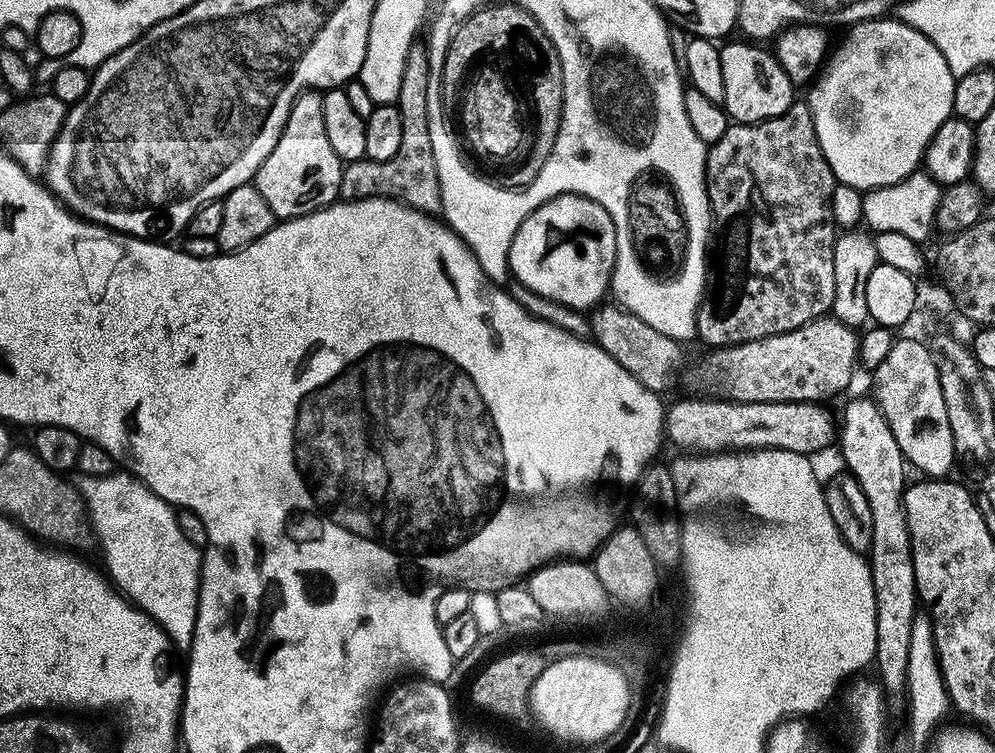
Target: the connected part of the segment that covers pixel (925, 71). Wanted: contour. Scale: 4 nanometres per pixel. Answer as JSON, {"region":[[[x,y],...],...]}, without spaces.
{"region":[[[899,18],[866,20],[848,34],[811,85],[812,93],[806,97],[806,103],[812,110],[822,154],[826,154],[826,162],[830,162],[837,181],[867,194],[917,175],[934,134],[942,130],[947,120],[953,119],[958,79],[930,38]]]}

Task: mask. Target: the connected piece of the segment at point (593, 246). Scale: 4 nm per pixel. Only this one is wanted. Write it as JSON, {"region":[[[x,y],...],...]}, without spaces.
{"region":[[[559,196],[522,222],[507,261],[515,283],[550,302],[588,314],[600,308],[606,300],[604,295],[609,295],[617,254],[614,218],[598,202],[584,196]]]}

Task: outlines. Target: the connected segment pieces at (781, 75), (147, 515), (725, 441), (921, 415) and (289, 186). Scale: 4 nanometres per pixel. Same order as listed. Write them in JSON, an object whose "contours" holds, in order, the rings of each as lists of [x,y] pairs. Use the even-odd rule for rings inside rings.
{"contours":[[[[752,42],[732,43],[725,43],[720,48],[722,75],[726,81],[723,107],[729,117],[738,124],[761,124],[789,112],[797,99],[798,88],[775,55],[769,49],[768,52],[764,49],[767,47],[757,46]]],[[[131,474],[89,476],[79,481],[78,487],[80,497],[84,499],[84,506],[88,509],[88,518],[95,539],[98,544],[100,540],[101,546],[104,547],[104,556],[108,559],[106,572],[111,583],[131,603],[141,608],[167,636],[172,638],[175,637],[175,632],[184,632],[184,644],[190,646],[194,642],[198,626],[202,552],[183,536],[177,509],[158,498],[158,494],[154,494],[141,480]]],[[[710,398],[682,400],[667,409],[665,435],[681,452],[719,455],[727,451],[778,449],[799,456],[815,457],[835,445],[838,426],[825,405],[812,403],[746,403]]],[[[897,339],[890,354],[886,354],[886,362],[875,368],[874,376],[876,405],[890,426],[905,461],[925,472],[925,477],[951,477],[952,467],[958,464],[956,443],[950,430],[946,398],[942,394],[940,364],[931,347],[922,341]]],[[[309,90],[297,98],[286,130],[278,146],[274,146],[274,154],[270,154],[262,170],[258,170],[254,186],[262,194],[266,206],[274,210],[277,221],[297,220],[330,208],[340,200],[345,167],[344,161],[334,154],[326,135],[323,95]]]]}

